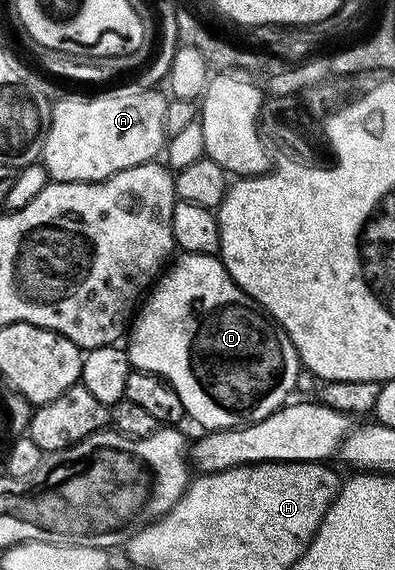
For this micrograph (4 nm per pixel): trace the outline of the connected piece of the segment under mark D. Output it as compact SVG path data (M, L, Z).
M181 254L167 268L166 273L161 274L155 280L154 286L147 292L146 298L139 304L138 310L130 324L130 330L126 335L126 350L128 361L133 368L138 371L152 371L156 375L162 376L182 397L184 414L190 420L193 419L198 426L204 427L205 432L225 431L237 425L247 425L257 423L266 417L273 415L278 408L285 406L289 402L292 390L296 387L296 382L300 379L302 364L290 337L280 328L279 323L268 314L264 308L258 306L249 295L230 277L230 273L224 268L223 263L215 255L185 255Z

